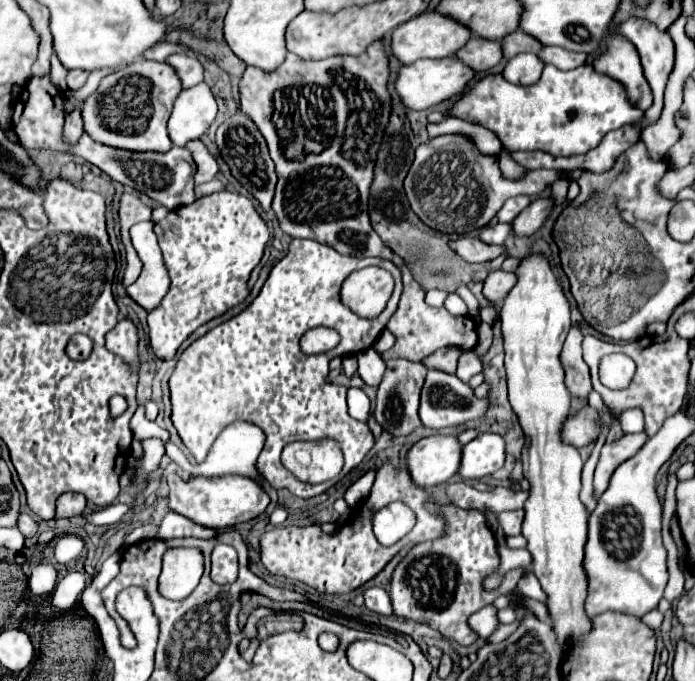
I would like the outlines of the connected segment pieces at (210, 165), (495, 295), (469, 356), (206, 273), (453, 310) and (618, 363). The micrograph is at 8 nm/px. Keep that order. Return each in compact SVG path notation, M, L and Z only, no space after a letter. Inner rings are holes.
M200 140L188 142L186 148L190 150L190 154L192 154L192 158L194 158L196 166L198 166L198 170L194 174L195 185L204 184L204 182L212 180L216 176L216 172L218 172L218 164L216 164L214 156L208 152L208 148Z
M494 270L488 274L488 278L484 280L484 298L490 304L500 304L504 300L504 296L512 290L512 286L516 284L516 276L514 272L502 272L502 270Z
M476 352L464 353L458 361L456 376L468 382L472 376L476 376L476 374L483 371L483 366L484 364L482 364L482 360L478 358Z
M228 190L214 192L190 205L176 208L154 224L154 232L172 284L164 304L147 316L148 337L154 354L161 360L170 360L180 344L198 327L246 300L250 294L250 272L262 260L270 232L252 202ZM218 296L220 302L216 302Z
M450 294L446 298L446 310L450 314L454 314L454 316L466 316L468 314L468 306L466 306L466 302L458 294Z
M608 354L600 360L600 382L606 388L622 390L630 384L634 376L634 360L624 354Z

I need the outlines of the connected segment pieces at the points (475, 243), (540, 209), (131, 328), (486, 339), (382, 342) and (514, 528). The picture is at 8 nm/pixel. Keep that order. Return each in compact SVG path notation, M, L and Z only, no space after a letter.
M464 236L464 238L450 240L448 246L452 246L454 252L458 256L462 256L462 260L466 260L466 262L488 262L488 260L492 260L492 258L496 258L496 256L506 252L504 246L484 244L474 236Z
M536 198L528 208L524 208L524 212L520 212L520 216L516 216L516 220L510 222L512 234L514 236L532 236L544 224L550 210L552 210L550 198Z
M120 320L112 332L106 334L106 348L110 352L116 352L122 356L132 370L140 368L140 358L138 358L138 334L136 326L130 320Z
M480 324L480 326L478 326L478 344L476 344L474 350L476 350L480 356L484 356L484 354L488 352L490 344L492 344L492 326Z
M384 330L384 332L380 334L380 338L376 340L376 344L374 344L374 350L376 350L378 354L382 354L382 352L386 352L388 348L392 348L394 342L396 342L394 336L392 336L388 330Z
M524 510L500 512L500 514L498 514L498 522L500 522L500 526L502 526L502 530L504 530L506 536L516 536L516 534L520 534L522 520L524 520Z

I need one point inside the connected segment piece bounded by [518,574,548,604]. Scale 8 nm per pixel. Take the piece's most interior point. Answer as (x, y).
(529, 586)

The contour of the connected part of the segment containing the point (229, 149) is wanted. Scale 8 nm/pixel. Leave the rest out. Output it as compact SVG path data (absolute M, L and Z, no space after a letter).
M238 112L230 120L220 124L220 128L216 132L216 144L218 144L218 150L224 158L224 162L230 168L232 176L260 202L264 212L270 212L274 186L276 186L276 172L274 172L274 162L268 154L266 140L256 130L256 124L246 114Z

